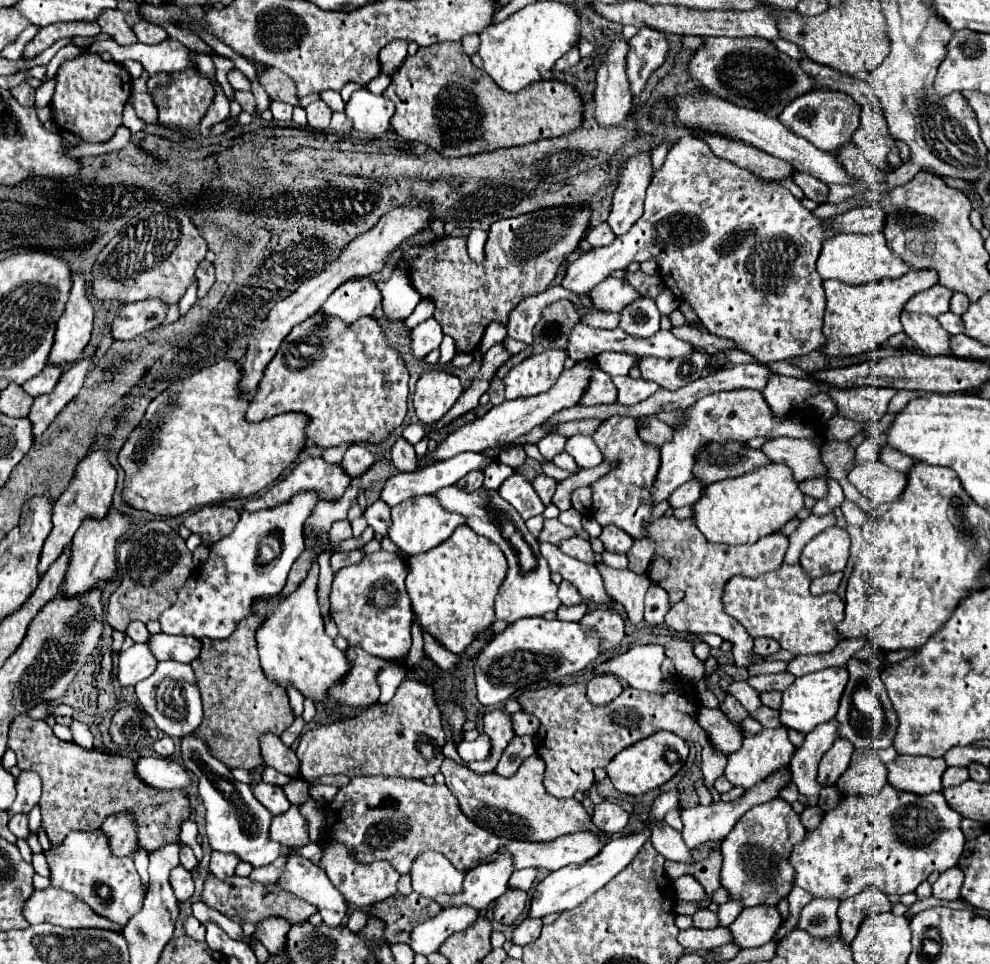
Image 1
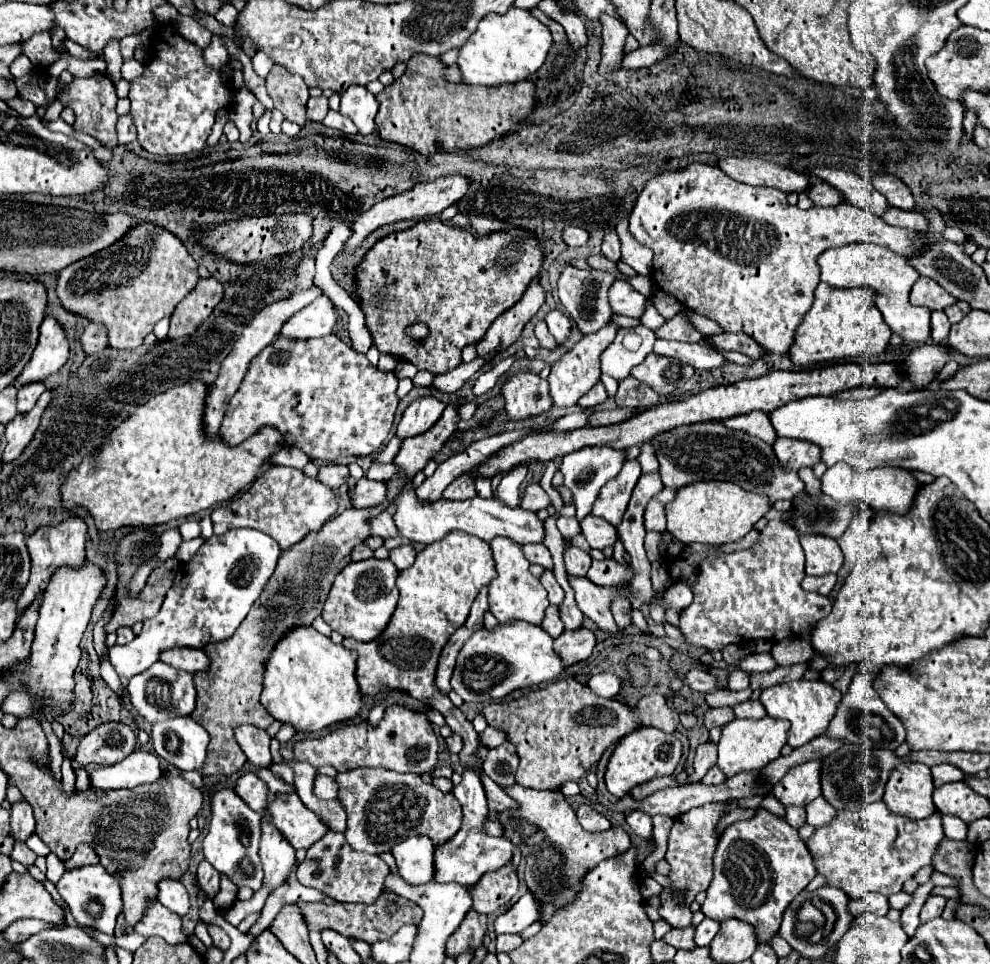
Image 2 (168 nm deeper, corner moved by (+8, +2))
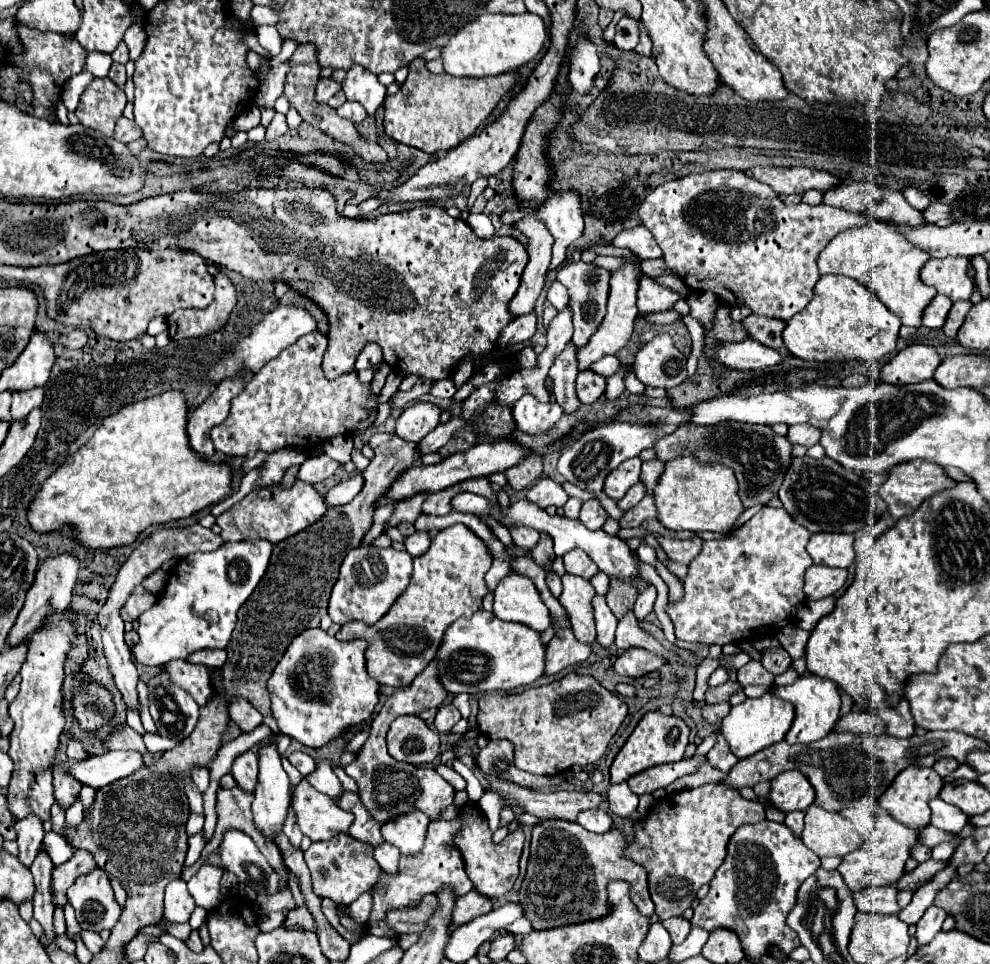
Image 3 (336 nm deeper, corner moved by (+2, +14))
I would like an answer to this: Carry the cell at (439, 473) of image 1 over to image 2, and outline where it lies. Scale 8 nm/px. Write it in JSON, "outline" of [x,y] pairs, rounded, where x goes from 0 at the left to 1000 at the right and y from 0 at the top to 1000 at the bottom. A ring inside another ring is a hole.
{"outline":[[[366,496],[362,498],[360,508],[356,510],[356,525],[358,527],[380,527],[382,523],[390,521],[390,510],[392,510],[390,500]]]}

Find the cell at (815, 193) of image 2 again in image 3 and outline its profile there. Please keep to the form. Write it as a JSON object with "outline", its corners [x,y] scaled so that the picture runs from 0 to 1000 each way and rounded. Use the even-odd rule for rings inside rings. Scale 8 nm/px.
{"outline":[[[851,189],[832,201],[830,212],[851,216],[855,220],[873,220],[877,214],[891,210],[891,201],[893,197],[889,193],[877,189]]]}

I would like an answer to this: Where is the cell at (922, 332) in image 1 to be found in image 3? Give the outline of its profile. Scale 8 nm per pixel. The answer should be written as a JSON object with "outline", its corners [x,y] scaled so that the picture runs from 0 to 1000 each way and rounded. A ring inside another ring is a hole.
{"outline":[[[877,230],[869,237],[848,241],[826,266],[826,282],[851,284],[877,297],[897,322],[901,322],[913,338],[931,338],[931,324],[945,307],[945,301],[931,295],[929,280],[939,270],[937,261],[919,253],[905,237],[897,232]]]}

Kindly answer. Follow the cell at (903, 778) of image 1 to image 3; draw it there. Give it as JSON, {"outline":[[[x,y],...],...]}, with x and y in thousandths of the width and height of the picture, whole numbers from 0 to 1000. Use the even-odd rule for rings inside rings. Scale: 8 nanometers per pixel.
{"outline":[[[919,795],[913,801],[909,801],[909,805],[905,805],[905,809],[899,813],[899,817],[889,826],[887,836],[893,838],[903,851],[909,851],[909,855],[913,855],[917,859],[931,861],[939,855],[939,836],[937,836],[937,832],[952,820],[952,815],[954,815],[954,809],[949,805],[945,805],[943,797]]]}

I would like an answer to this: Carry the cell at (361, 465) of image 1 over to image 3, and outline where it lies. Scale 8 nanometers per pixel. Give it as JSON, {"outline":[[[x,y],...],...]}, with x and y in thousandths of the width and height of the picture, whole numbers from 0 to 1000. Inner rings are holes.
{"outline":[[[325,471],[325,473],[321,473],[321,475],[311,475],[311,477],[301,485],[299,496],[301,496],[301,498],[309,498],[311,502],[321,502],[321,500],[337,494],[337,490],[339,490],[341,483],[343,483],[343,481],[341,481],[339,477],[335,477],[335,475],[331,475],[329,471]]]}

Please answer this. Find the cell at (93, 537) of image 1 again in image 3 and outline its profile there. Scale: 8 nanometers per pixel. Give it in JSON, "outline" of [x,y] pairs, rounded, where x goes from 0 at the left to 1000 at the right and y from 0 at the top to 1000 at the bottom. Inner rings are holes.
{"outline":[[[55,637],[42,651],[36,656],[28,670],[28,683],[20,695],[22,707],[16,726],[10,730],[10,743],[14,747],[14,757],[10,759],[8,784],[14,790],[12,809],[8,813],[8,840],[16,851],[24,846],[38,846],[42,853],[51,851],[51,838],[55,834],[53,826],[53,793],[57,788],[59,766],[65,757],[65,739],[63,739],[63,707],[65,707],[65,685],[75,664],[73,637]]]}

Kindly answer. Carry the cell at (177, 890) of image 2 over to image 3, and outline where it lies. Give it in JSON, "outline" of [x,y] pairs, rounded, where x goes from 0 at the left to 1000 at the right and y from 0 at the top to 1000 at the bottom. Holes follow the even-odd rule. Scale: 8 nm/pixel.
{"outline":[[[176,913],[168,919],[168,932],[166,932],[166,952],[174,959],[184,959],[192,954],[192,948],[196,946],[198,938],[188,921],[186,913]]]}

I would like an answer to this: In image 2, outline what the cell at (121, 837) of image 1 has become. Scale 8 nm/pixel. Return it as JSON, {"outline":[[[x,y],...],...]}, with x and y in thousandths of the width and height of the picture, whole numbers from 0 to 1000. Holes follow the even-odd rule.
{"outline":[[[81,876],[75,884],[75,888],[71,892],[67,892],[67,900],[79,900],[79,898],[87,898],[87,896],[97,896],[99,894],[99,886],[95,884],[95,880],[91,880],[91,876]]]}

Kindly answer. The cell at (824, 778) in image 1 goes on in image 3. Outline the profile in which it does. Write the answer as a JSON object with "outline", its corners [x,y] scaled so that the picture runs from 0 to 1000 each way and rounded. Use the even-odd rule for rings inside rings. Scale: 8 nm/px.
{"outline":[[[790,801],[778,811],[778,834],[790,842],[814,840],[822,832],[822,817],[808,801]]]}

